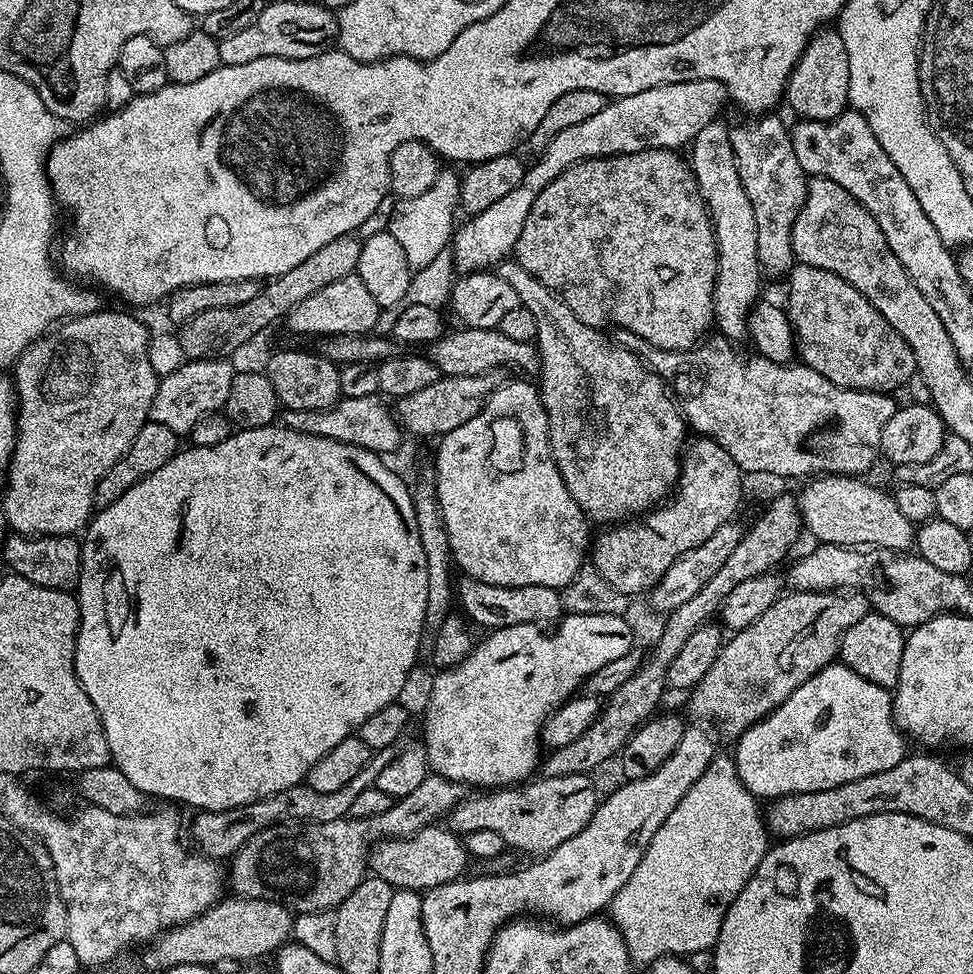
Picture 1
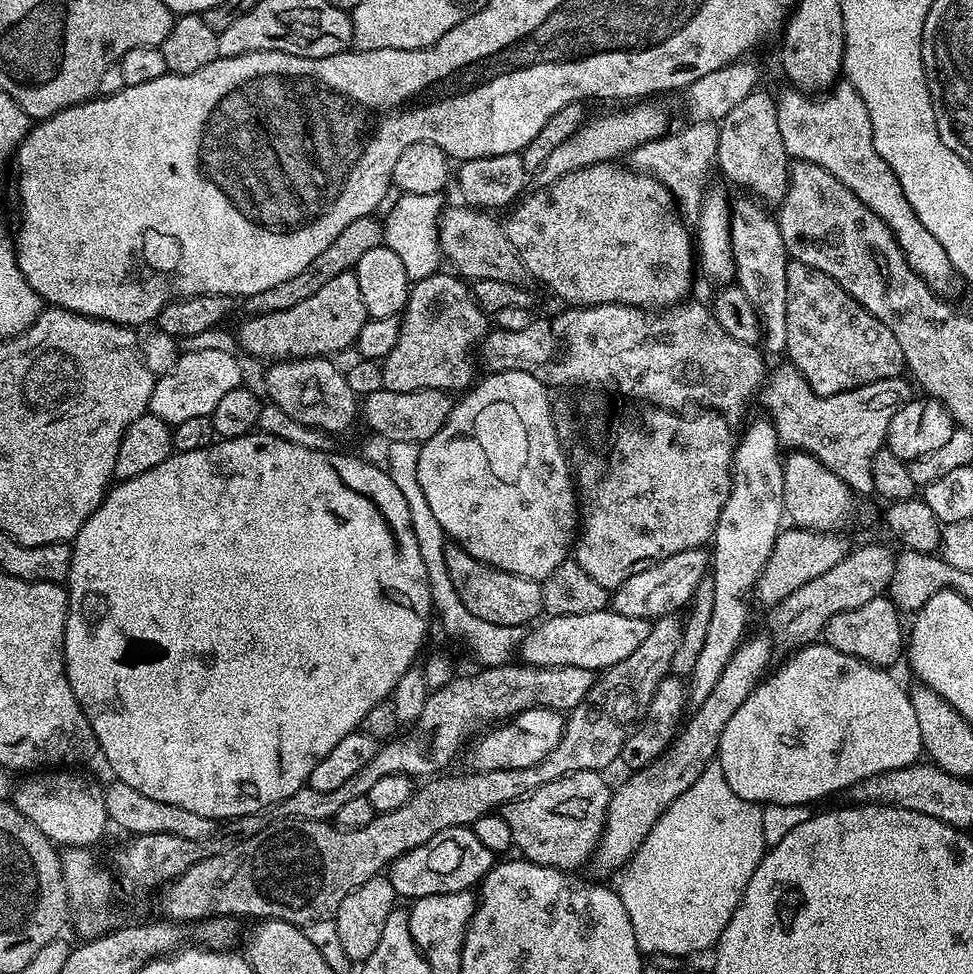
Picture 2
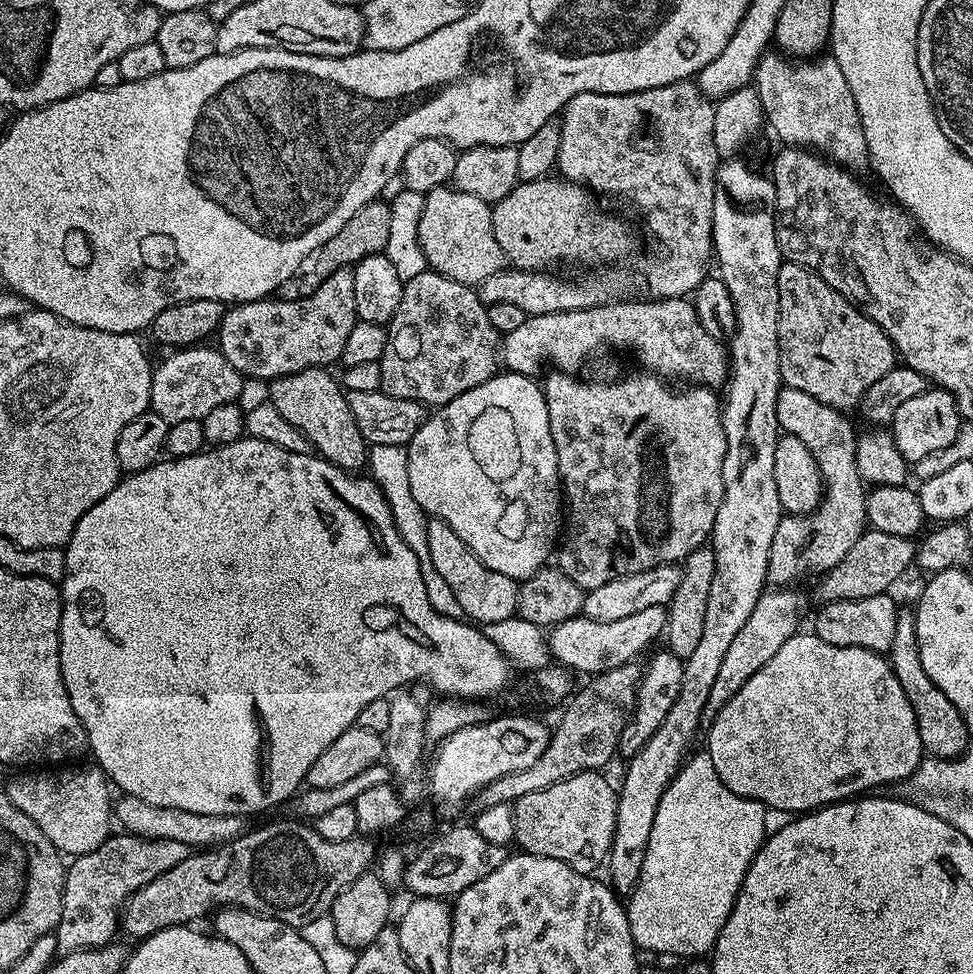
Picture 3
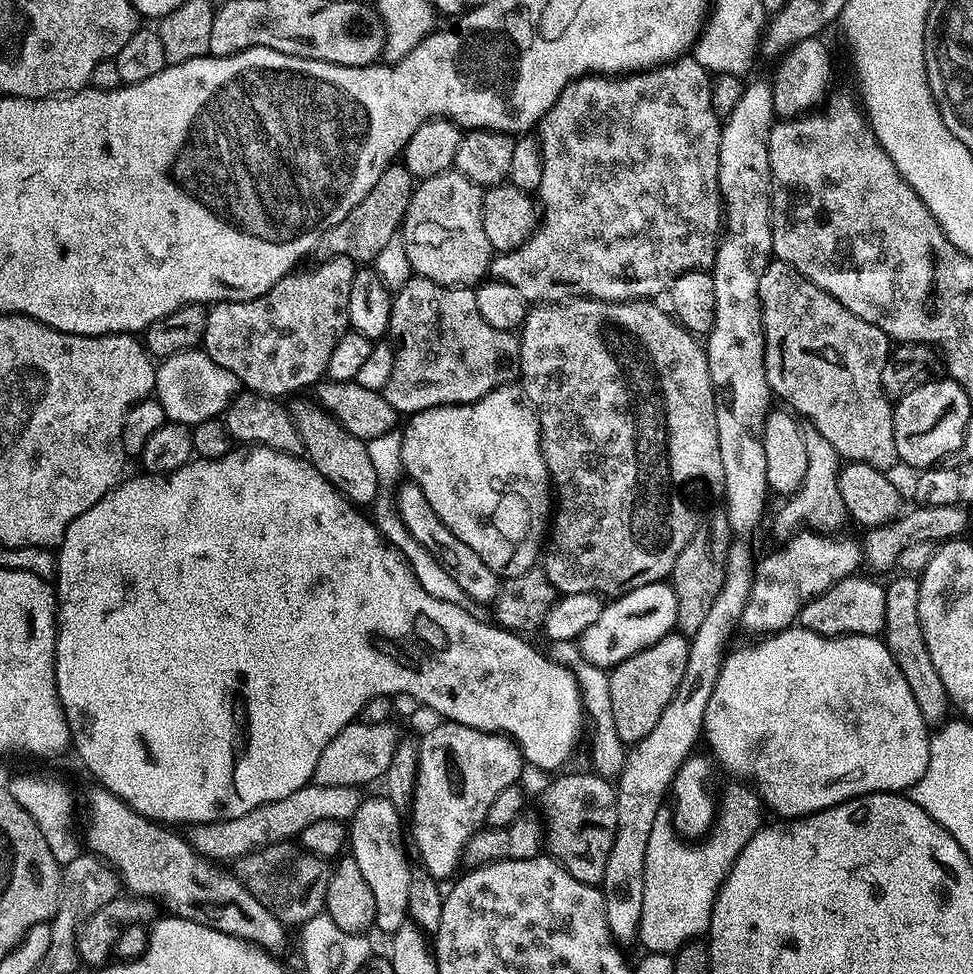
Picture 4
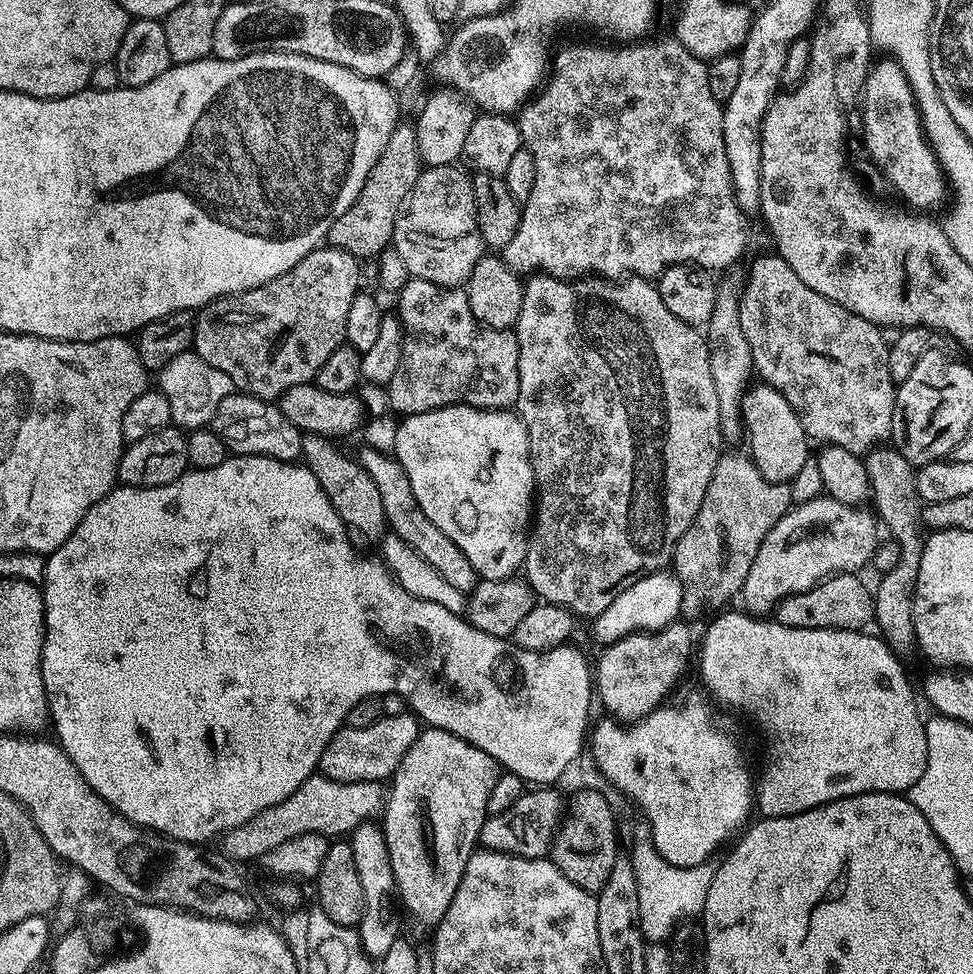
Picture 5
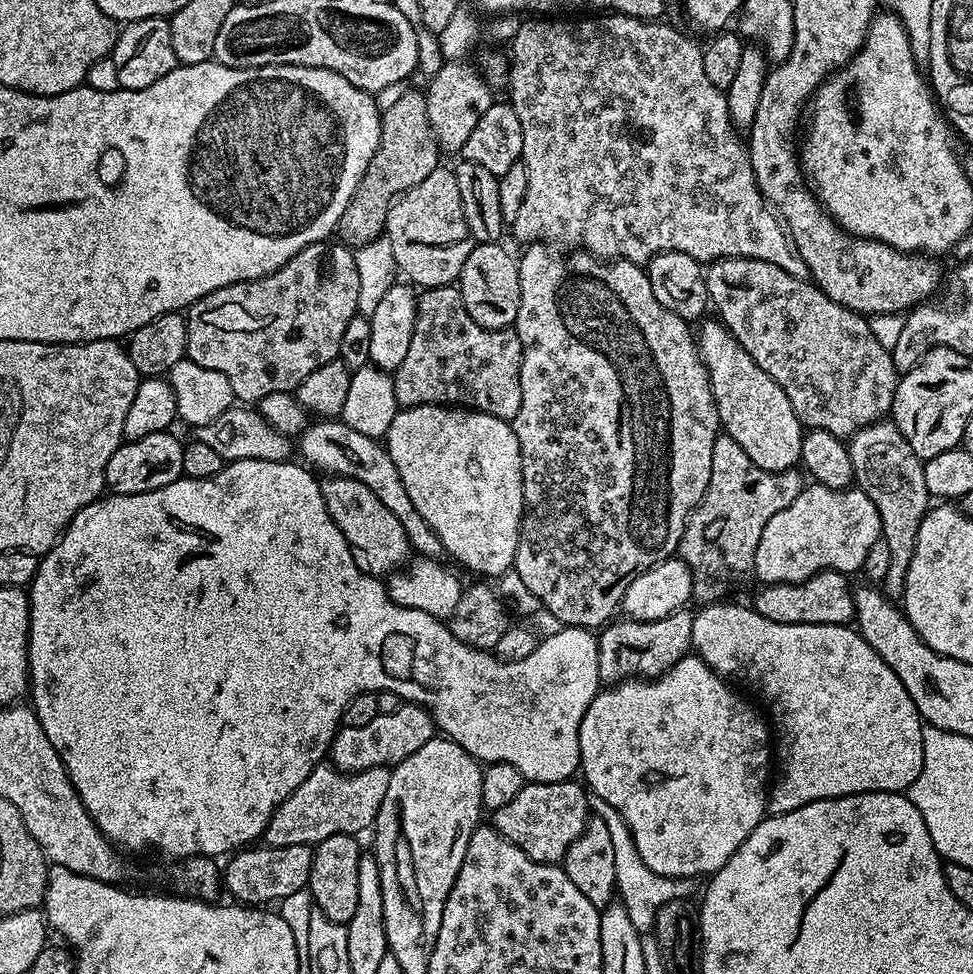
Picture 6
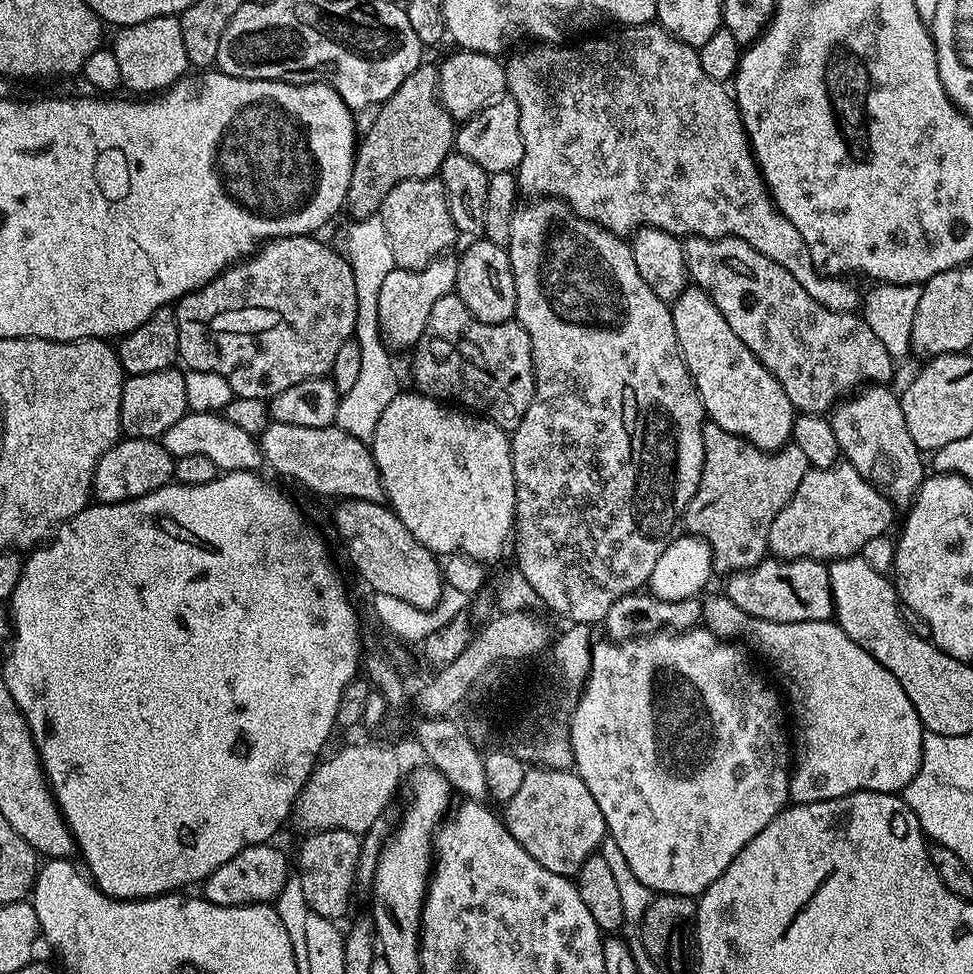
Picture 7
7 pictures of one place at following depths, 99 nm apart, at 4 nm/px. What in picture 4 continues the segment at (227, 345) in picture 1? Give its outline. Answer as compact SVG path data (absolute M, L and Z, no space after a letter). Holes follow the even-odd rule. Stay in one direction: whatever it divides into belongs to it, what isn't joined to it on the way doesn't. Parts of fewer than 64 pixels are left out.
M394 162L384 171L382 178L374 182L370 194L366 194L366 198L362 198L362 202L358 202L358 206L354 206L354 210L350 210L350 214L346 214L346 218L338 222L338 226L322 234L314 249L315 255L320 255L321 261L345 256L357 262L375 262L386 242L390 242L390 238L394 238L401 231L413 187L414 178L407 168L403 163Z

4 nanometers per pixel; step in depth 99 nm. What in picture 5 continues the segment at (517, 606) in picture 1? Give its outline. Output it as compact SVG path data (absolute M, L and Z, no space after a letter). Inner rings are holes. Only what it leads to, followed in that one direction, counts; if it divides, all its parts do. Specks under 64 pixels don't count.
M365 447L363 451L364 453L359 453L358 459L370 478L374 478L378 494L382 494L382 510L387 527L398 534L402 542L418 550L418 554L422 554L422 558L426 558L426 562L430 562L430 566L434 566L434 570L438 570L438 574L442 574L442 578L446 578L446 582L450 582L454 590L472 593L477 586L478 577L474 566L470 566L470 558L466 558L466 554L462 554L462 550L458 550L458 546L454 546L454 542L450 542L450 538L446 538L446 534L442 534L442 530L438 530L438 526L434 526L434 522L430 522L430 518L422 514L418 498L414 498L414 490L410 490L410 478L406 478L406 470L402 470L400 463L391 455L369 447Z

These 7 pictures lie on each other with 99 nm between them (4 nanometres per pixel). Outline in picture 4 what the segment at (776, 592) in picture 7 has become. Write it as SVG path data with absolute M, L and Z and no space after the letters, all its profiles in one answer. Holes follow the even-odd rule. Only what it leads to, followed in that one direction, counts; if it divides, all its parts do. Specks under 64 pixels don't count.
M853 574L830 586L800 611L799 627L819 636L875 636L879 637L886 622L885 585Z

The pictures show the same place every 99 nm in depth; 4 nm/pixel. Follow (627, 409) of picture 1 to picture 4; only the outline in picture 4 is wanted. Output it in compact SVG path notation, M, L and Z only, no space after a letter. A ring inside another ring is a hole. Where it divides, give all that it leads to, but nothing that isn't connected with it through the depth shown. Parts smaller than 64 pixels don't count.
M455 170L426 178L413 187L402 235L415 275L447 288L476 286L489 275L494 253L482 226L484 193L479 184Z

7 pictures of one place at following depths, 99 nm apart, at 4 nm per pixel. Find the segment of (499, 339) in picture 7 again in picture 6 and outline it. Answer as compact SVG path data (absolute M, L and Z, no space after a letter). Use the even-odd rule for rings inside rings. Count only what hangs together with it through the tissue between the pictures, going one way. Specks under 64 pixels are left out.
M449 286L446 288L426 288L419 293L416 302L416 321L414 322L414 338L410 338L410 350L406 354L406 358L402 362L402 366L398 366L392 373L392 381L394 382L394 398L400 408L417 408L423 404L438 404L441 406L463 406L469 410L485 412L494 418L502 418L511 422L518 414L518 406L522 406L522 378L520 371L522 370L522 354L524 347L518 338L518 334L512 328L499 328L498 330L490 330L478 326L478 322L474 322L474 318L470 318L470 314L466 314L466 306L462 302L462 294L459 287Z

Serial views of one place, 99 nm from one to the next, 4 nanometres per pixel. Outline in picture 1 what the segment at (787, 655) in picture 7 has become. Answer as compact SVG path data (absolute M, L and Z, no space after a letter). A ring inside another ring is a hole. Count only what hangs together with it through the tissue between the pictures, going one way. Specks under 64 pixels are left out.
M839 662L827 664L825 668L818 670L818 674L814 674L812 678L802 682L798 686L798 690L794 690L794 694L790 694L786 698L786 702L782 702L769 716L765 716L763 720L759 720L754 726L750 726L735 741L736 752L734 751L734 759L736 770L740 775L745 790L751 792L757 798L789 796L791 792L830 790L830 786L842 786L842 782L854 782L854 778L866 778L866 774L878 774L878 770L890 770L890 766L898 766L898 762L902 762L906 755L906 749L904 749L906 737L896 726L896 717L892 714L893 699L893 693L889 689L862 678L862 674L854 674L854 670L850 670L845 664Z

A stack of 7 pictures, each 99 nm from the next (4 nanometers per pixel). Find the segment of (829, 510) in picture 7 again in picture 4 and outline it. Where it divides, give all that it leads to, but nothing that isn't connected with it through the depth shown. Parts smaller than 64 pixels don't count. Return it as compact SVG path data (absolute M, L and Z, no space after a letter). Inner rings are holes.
M805 530L803 532L797 533L795 536L792 537L791 540L787 541L783 545L784 548L781 550L781 552L772 552L769 554L768 557L765 558L764 561L757 563L755 565L753 574L752 574L752 589L750 590L750 598L746 602L746 610L742 610L742 618L740 619L740 628L743 629L743 631L753 632L754 635L756 635L756 638L764 638L767 637L769 634L775 634L778 632L784 631L785 628L791 628L793 625L797 623L800 619L800 611L804 608L805 604L808 604L812 601L813 598L816 596L822 595L822 593L825 592L826 589L828 589L830 586L834 586L838 581L845 580L850 575L853 575L857 571L856 567L861 567L862 564L862 548L859 543L856 544L852 540L836 540L840 538L831 538L829 535L826 534L819 534L814 533L810 530Z

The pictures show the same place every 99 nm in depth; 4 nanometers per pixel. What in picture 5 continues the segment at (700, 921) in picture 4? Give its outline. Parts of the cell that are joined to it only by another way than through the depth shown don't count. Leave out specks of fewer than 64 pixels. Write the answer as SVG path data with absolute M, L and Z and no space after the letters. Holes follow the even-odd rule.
M706 862L704 870L680 868L676 872L634 872L634 878L638 878L640 929L645 941L667 941L682 922L699 917L704 911L706 894L715 873L715 867L706 870Z

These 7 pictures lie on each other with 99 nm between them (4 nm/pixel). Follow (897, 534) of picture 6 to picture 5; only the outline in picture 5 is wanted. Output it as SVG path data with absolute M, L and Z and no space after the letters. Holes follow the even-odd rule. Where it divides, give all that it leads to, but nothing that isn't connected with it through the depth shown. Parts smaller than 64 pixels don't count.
M882 446L867 453L864 460L866 474L870 485L870 498L876 502L875 511L879 519L888 527L887 535L898 542L900 558L894 570L883 573L880 581L874 584L872 598L872 615L875 627L885 644L896 653L897 657L905 658L913 651L917 651L916 635L914 634L914 594L918 582L918 566L922 562L924 540L920 531L920 509L922 501L916 489L916 473L914 465L895 447Z

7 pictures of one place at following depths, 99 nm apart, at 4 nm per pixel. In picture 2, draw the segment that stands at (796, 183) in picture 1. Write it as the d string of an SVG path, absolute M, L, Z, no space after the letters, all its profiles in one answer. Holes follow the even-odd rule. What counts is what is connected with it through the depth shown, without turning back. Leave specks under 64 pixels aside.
M751 92L724 120L719 121L716 164L720 172L732 184L749 188L757 201L769 200L772 206L779 205L788 192L790 157L782 146L782 133L778 130L777 97L768 92Z

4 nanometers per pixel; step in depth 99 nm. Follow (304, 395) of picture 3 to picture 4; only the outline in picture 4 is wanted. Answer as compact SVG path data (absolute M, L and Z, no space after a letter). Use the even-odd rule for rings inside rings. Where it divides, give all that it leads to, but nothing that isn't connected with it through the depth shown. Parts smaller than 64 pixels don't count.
M296 398L291 401L290 411L292 413L292 421L298 430L298 434L302 438L302 446L304 447L304 456L318 470L318 474L322 474L322 478L326 478L335 488L340 491L348 500L357 506L371 505L375 500L380 487L378 486L378 476L374 474L374 465L370 463L370 454L365 441L354 438L354 434L350 434L350 430L346 430L336 421L336 417L328 413L323 404L315 399L300 400L304 398Z

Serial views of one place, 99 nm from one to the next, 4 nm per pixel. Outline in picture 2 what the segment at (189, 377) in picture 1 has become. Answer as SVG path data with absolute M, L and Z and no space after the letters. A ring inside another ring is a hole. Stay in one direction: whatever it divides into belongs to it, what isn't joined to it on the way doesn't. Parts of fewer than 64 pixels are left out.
M196 348L177 358L177 364L156 380L148 412L162 418L169 426L186 422L189 418L211 416L214 406L230 390L241 387L240 364L224 348Z

